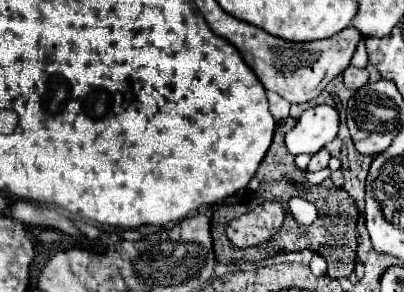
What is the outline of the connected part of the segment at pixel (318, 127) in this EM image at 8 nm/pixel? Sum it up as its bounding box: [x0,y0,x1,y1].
[285,105,339,155]

